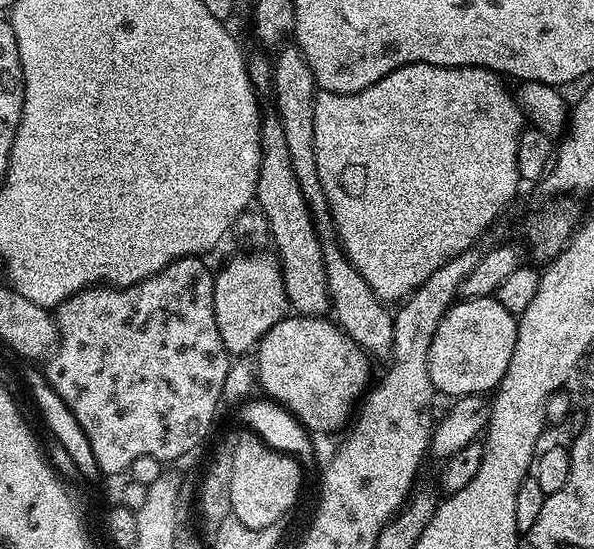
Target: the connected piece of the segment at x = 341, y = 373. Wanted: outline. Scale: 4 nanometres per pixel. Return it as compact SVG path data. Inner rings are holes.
M293 313L281 319L261 338L255 348L255 370L260 390L262 387L266 391L262 392L270 400L280 403L300 420L302 426L313 433L337 431L345 422L350 422L349 414L352 411L354 414L359 400L370 386L369 363L371 364L370 356L366 355L355 341L351 341L351 337L346 335L336 322L312 315Z

